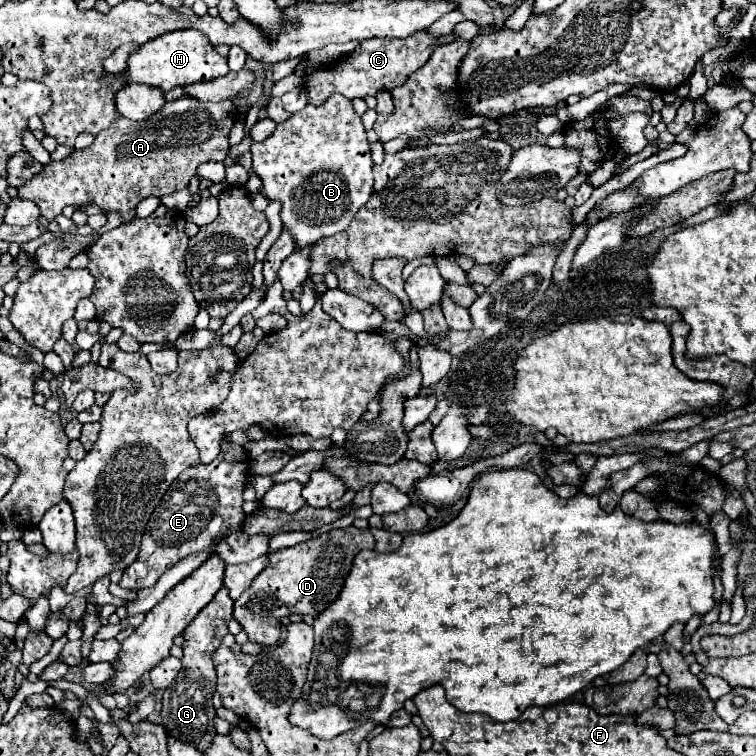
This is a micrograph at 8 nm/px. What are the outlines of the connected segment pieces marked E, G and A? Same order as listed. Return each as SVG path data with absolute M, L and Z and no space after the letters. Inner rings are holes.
M227 439L221 441L221 453L215 457L213 463L209 465L197 465L191 467L187 471L183 471L175 483L171 483L171 487L167 489L167 493L163 495L161 503L155 507L155 511L151 513L151 519L145 527L143 539L141 539L141 547L137 553L137 559L125 569L123 577L121 577L121 587L127 589L145 589L157 583L157 579L165 573L167 567L175 565L179 559L197 553L201 549L207 549L213 541L215 535L219 535L221 531L227 529L237 529L243 521L245 521L245 513L241 509L243 505L243 489L247 485L247 473L249 473L249 455L241 445L229 443Z
M223 587L213 601L189 623L187 631L183 631L183 669L179 671L175 683L165 689L163 693L163 727L171 733L171 737L191 743L197 747L197 751L205 751L211 745L211 739L217 735L213 727L215 709L213 709L213 693L215 693L215 667L211 663L211 651L221 645L221 637L227 635L227 623L233 617L233 601L227 595L227 589Z
M177 99L173 103L165 103L151 119L145 121L131 121L131 119L115 119L105 131L95 137L95 143L87 149L73 151L65 161L49 163L43 167L37 179L31 179L23 187L19 187L19 199L33 201L45 219L53 221L63 207L85 207L85 205L99 205L105 213L119 211L123 221L135 217L135 207L155 195L167 195L179 189L185 189L191 177L197 173L197 167L205 161L225 161L229 153L229 131L235 123L235 107L231 101L223 103L199 103L197 99Z

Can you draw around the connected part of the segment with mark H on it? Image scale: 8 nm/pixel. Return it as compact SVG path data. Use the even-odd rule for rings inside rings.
M195 29L171 31L167 35L161 35L159 39L153 39L151 43L139 47L139 51L135 51L127 61L127 75L131 81L159 87L161 91L171 91L175 87L185 87L199 81L211 81L217 75L227 73L227 59L219 55L215 47L209 43L209 39Z

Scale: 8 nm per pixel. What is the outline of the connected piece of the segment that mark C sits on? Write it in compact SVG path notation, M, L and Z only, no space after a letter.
M427 29L417 31L405 39L365 39L349 55L341 57L335 63L319 67L307 75L307 81L303 85L303 89L307 93L307 101L311 105L321 105L333 93L341 93L347 99L355 99L355 97L365 99L369 95L375 97L379 91L393 91L395 87L403 85L409 79L409 75L419 71L419 67L423 67L423 63L427 63L427 59L431 57L431 53L437 47L449 45L455 39L457 37L453 33L435 37Z

